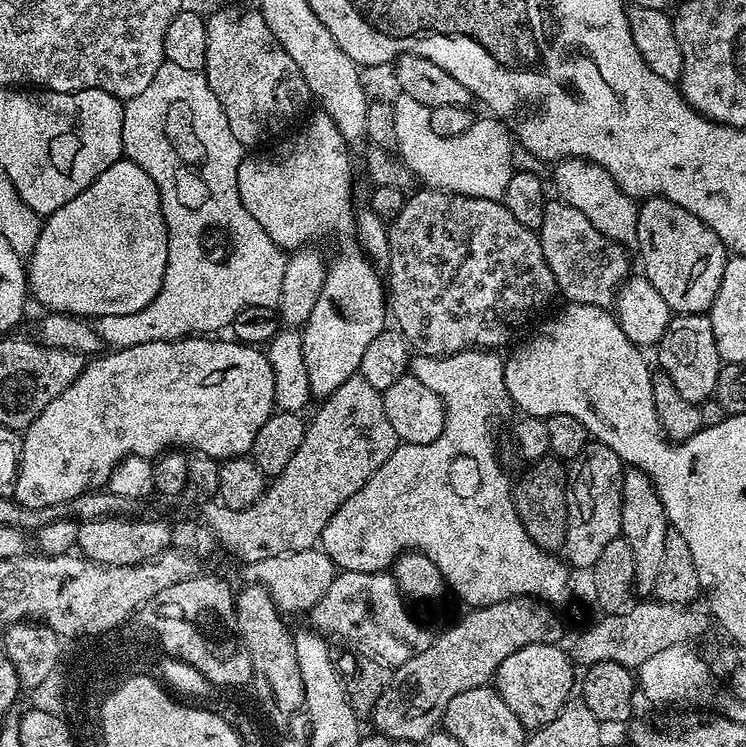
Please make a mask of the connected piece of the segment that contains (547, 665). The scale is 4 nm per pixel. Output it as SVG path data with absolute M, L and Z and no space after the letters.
M559 643L522 646L522 650L514 650L514 654L498 666L494 687L525 730L535 730L546 726L546 722L554 722L566 702L573 699L578 672L575 672L571 655L560 647Z

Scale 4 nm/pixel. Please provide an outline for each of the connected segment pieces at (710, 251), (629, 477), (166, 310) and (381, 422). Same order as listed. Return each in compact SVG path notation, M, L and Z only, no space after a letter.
M665 196L647 197L638 208L638 226L636 227L635 251L640 251L640 260L644 263L642 274L662 294L662 302L666 302L669 310L676 314L707 313L716 300L718 290L722 286L724 267L728 265L730 253L724 244L714 234L702 218L694 218L690 210L682 210L674 202L670 202Z
M629 467L627 471L625 471L624 477L622 478L622 522L620 523L620 536L626 542L630 542L630 550L634 550L634 574L636 575L636 586L635 591L637 593L640 592L648 592L644 594L652 594L656 591L656 583L658 582L658 570L662 570L662 554L666 547L666 542L664 539L666 538L666 534L670 531L670 525L668 523L668 515L666 514L666 510L662 506L662 498L658 498L658 490L653 486L652 480L645 472L641 472L638 468Z
M165 62L158 74L154 74L150 86L124 104L122 146L124 156L142 166L142 170L154 178L154 186L158 186L162 214L168 227L166 274L162 274L162 286L150 306L134 314L95 317L94 327L101 341L115 350L138 346L142 342L216 334L219 328L227 329L243 308L276 308L280 303L288 256L285 249L278 247L270 234L258 226L254 214L242 206L236 179L246 148L230 134L230 122L226 122L226 114L214 90L210 90L204 73Z
M359 374L346 378L338 390L323 397L320 409L307 421L302 446L290 458L286 470L265 487L263 496L249 508L226 508L216 502L198 513L216 536L216 543L244 564L262 558L310 550L320 543L326 522L394 454L398 443L394 426L386 418L382 392Z

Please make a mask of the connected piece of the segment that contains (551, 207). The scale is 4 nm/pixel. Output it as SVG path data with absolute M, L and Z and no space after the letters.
M559 198L549 199L545 203L538 235L542 258L546 258L546 266L550 266L550 274L554 274L559 295L565 296L565 301L606 309L613 307L616 293L630 275L625 245L607 240L588 223L582 210L574 210L574 206Z

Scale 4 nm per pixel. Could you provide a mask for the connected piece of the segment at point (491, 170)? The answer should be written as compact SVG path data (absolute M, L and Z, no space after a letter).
M400 94L397 97L394 100L398 122L395 151L421 185L470 198L503 199L514 171L514 154L510 145L480 144L475 131L461 136L434 134L434 126L430 126L430 109L422 106L422 102L414 102L414 98L409 96Z

